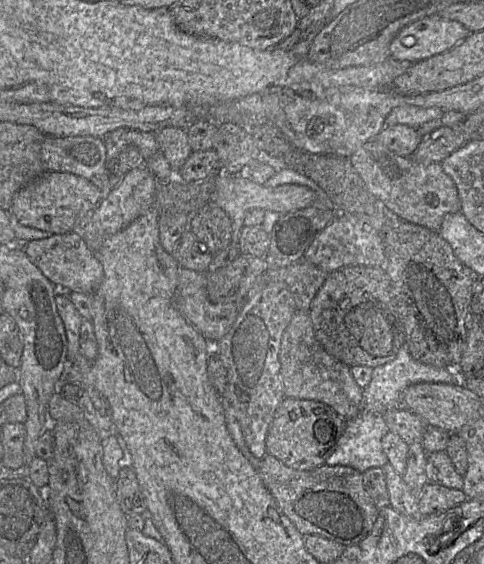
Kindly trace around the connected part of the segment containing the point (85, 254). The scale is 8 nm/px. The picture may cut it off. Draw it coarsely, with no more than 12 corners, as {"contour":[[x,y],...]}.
{"contour":[[79,232],[21,244],[59,290],[91,294],[102,264]]}

